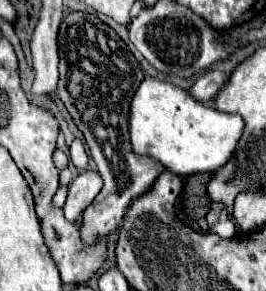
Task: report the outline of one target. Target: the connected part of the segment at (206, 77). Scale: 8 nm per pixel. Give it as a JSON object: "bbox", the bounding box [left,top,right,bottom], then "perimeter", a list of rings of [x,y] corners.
{"bbox":[190,71,228,103],"perimeter":[[[208,71],[204,73],[196,83],[194,87],[190,89],[192,97],[196,97],[198,101],[204,101],[204,103],[212,103],[216,99],[216,95],[220,93],[222,85],[226,83],[228,75],[222,73],[222,71]]]}

